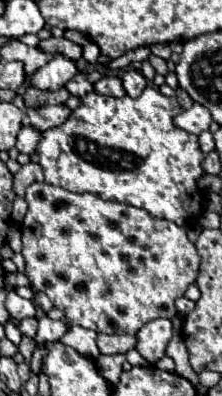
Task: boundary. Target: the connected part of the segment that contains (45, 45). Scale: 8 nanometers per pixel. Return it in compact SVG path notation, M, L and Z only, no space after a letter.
M47 38L39 42L39 48L43 48L45 52L59 52L71 60L79 60L83 56L83 46L67 40L67 38Z

